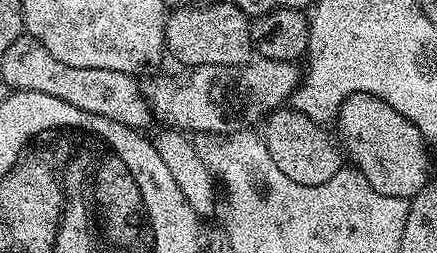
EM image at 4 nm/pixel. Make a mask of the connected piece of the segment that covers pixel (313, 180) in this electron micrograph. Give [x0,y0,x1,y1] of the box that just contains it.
[263,107,344,187]

